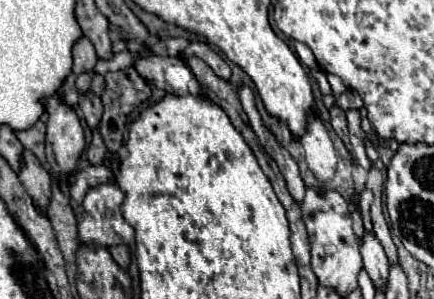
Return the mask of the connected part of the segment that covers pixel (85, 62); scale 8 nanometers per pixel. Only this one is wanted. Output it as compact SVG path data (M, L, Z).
M81 36L75 44L73 44L73 72L81 74L85 70L93 70L97 62L97 54L95 54L95 46L91 44L91 40L87 40L85 36Z

